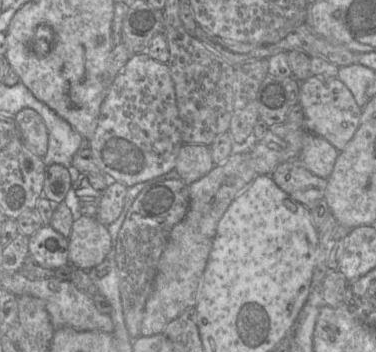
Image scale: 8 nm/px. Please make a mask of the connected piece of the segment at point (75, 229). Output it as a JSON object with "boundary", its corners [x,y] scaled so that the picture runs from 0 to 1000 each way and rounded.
{"boundary":[[[218,611],[194,631],[184,679],[184,747],[239,767],[269,750],[295,707],[287,648],[253,614]]]}

